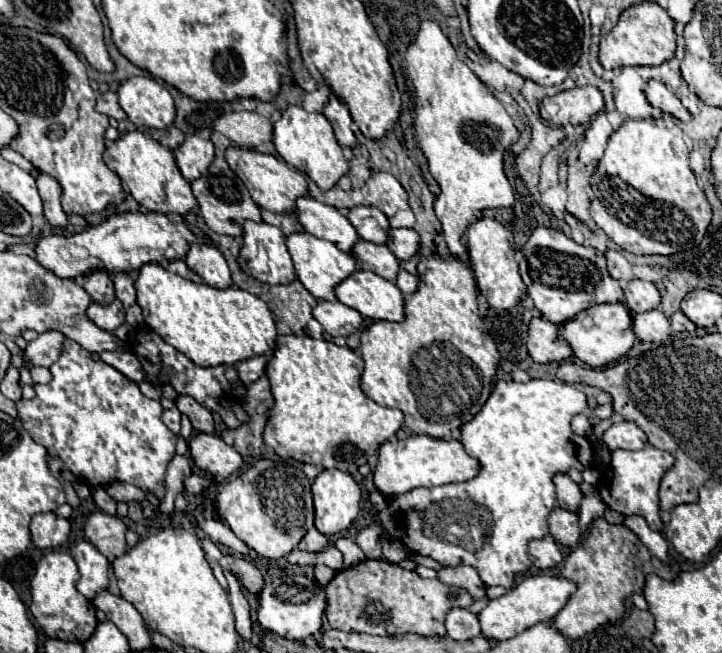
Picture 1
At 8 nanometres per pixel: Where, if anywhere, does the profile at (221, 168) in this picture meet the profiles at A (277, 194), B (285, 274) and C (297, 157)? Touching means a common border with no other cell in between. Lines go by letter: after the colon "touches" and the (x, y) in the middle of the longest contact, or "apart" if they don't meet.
A: touches (242, 181)
B: touches (245, 222)
C: apart

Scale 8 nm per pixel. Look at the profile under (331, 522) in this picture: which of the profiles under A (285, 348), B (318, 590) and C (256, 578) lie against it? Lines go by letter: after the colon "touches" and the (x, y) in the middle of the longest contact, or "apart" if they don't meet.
A: touches (342, 471)
B: apart
C: apart

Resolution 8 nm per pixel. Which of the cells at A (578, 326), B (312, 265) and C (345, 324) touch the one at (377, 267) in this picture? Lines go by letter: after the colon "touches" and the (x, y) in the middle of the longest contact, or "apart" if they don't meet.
A: apart
B: touches (355, 261)
C: apart

